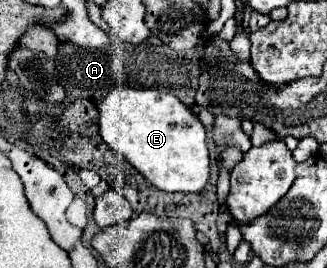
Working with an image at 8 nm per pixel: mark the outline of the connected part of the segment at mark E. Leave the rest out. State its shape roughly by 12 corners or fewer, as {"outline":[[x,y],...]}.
{"outline":[[114,88],[98,132],[164,192],[210,178],[206,130],[160,90]]}

